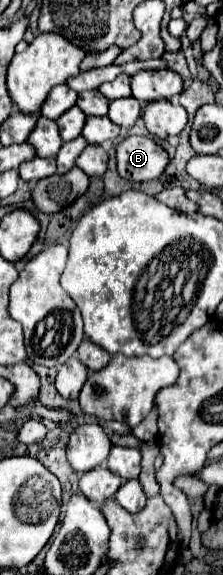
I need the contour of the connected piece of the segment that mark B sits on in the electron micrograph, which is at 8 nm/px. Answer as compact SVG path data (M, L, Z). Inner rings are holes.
M131 135L117 145L117 169L119 175L131 181L151 181L157 179L169 159L161 145L149 137Z

